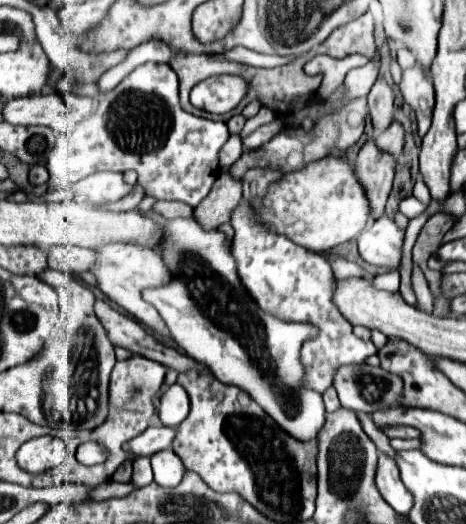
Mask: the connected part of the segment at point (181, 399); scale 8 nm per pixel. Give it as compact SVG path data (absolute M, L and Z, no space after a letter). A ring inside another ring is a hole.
M174 383L170 385L162 399L160 399L160 407L158 407L158 415L160 421L168 427L178 427L190 413L190 397L184 391L182 385Z

